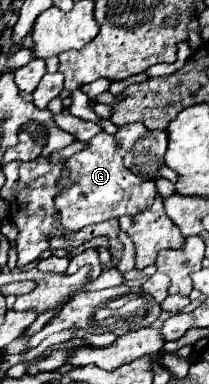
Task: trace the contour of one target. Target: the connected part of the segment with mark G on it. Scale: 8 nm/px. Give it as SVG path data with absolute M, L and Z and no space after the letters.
M128 123L118 129L116 135L108 135L100 131L94 139L88 141L88 149L76 153L66 161L64 175L60 179L60 195L56 197L56 207L60 211L60 221L66 229L78 231L86 225L108 221L114 217L142 213L148 209L156 197L154 181L146 181L132 171L128 171L122 163L122 157L132 149L134 141L142 137L146 127L142 123Z

